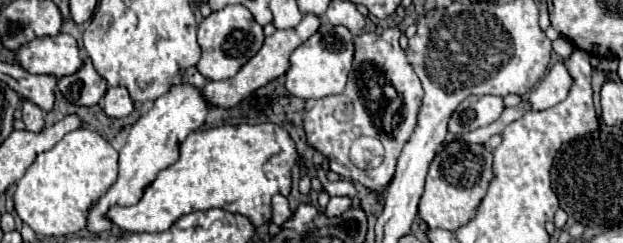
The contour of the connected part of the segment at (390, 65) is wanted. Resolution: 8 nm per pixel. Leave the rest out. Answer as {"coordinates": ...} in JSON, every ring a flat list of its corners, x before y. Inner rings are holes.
{"coordinates":[[396,25,384,29,382,33,356,35,356,55,346,89,340,95,318,99,304,117,308,143,328,159,330,169,346,179,362,183,374,193,384,193,390,179,394,177,396,161,416,127,418,107,424,97,422,83,412,71,412,65,398,43,400,35,402,31],[360,135,378,137,382,141,386,153,378,169,358,169,350,161,350,145]]}

